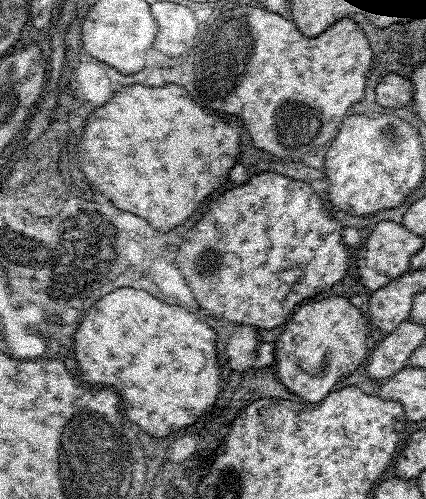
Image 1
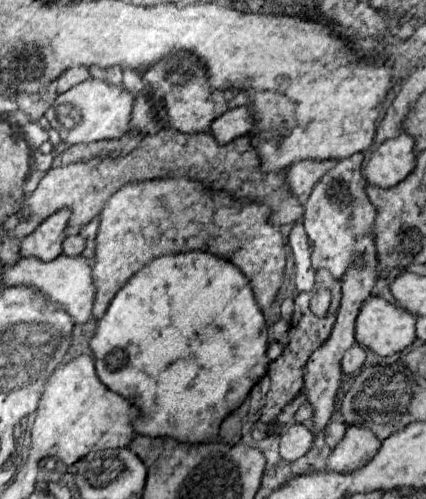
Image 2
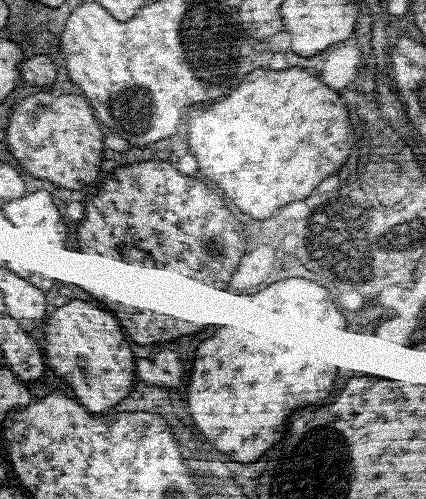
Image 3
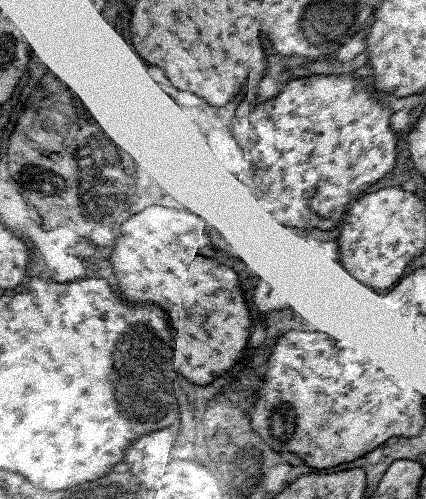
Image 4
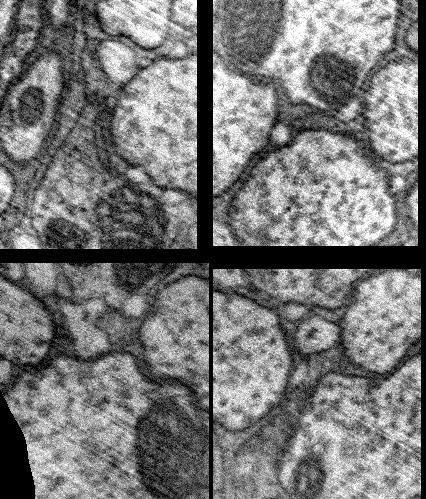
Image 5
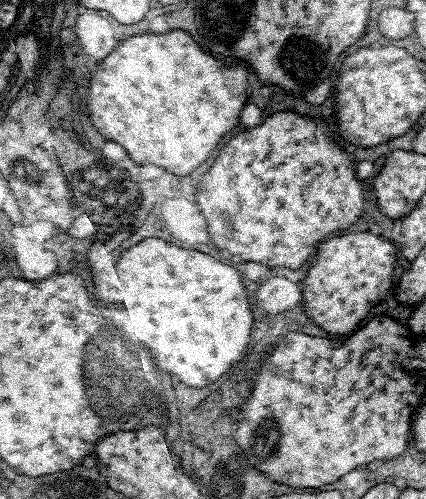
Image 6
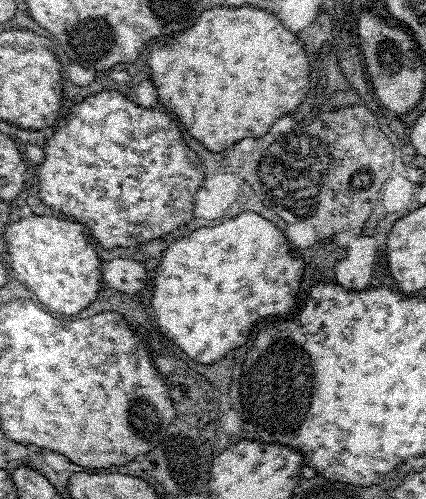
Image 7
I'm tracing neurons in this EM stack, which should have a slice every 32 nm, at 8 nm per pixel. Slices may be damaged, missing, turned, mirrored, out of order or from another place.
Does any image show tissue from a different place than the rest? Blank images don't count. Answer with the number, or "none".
2

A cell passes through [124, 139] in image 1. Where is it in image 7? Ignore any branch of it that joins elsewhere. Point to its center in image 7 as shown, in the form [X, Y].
[229, 79]

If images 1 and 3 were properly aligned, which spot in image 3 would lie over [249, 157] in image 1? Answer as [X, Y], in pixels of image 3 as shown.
[177, 146]

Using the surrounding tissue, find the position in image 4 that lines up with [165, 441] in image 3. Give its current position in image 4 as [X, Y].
[279, 361]

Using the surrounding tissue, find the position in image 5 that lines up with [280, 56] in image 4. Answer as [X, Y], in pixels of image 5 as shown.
[292, 104]

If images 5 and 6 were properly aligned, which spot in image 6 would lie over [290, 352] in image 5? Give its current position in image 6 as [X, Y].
[251, 310]

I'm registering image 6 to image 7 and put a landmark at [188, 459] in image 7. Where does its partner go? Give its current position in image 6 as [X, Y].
[221, 482]

